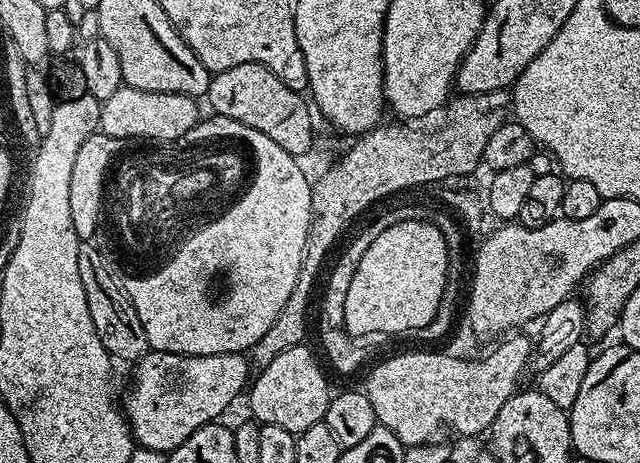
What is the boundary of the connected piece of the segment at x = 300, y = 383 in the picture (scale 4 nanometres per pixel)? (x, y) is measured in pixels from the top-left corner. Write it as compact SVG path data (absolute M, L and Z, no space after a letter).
M301 344L290 347L280 352L272 360L272 364L257 371L256 377L248 386L250 410L254 413L251 414L253 421L288 428L288 432L297 436L304 432L304 428L312 428L312 424L325 419L332 389L330 390L329 384L326 383L325 372L318 367L313 352L307 346Z

